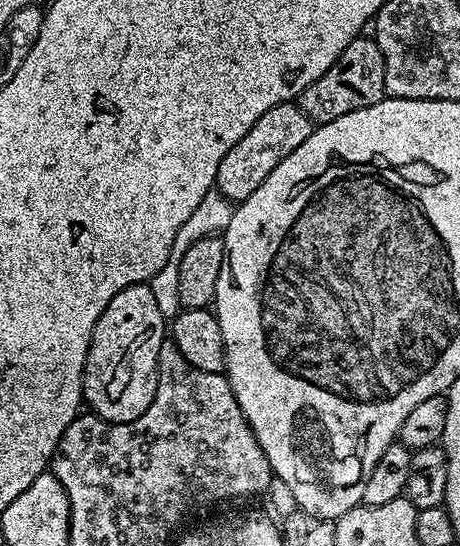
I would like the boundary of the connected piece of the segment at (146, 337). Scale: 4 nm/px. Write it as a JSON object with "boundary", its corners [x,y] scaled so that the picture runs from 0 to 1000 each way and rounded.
{"boundary":[[[324,522],[270,527],[226,564],[191,637],[178,683],[185,742],[235,775],[296,769],[330,740],[343,694],[343,647],[365,612],[363,577],[348,571]]]}

